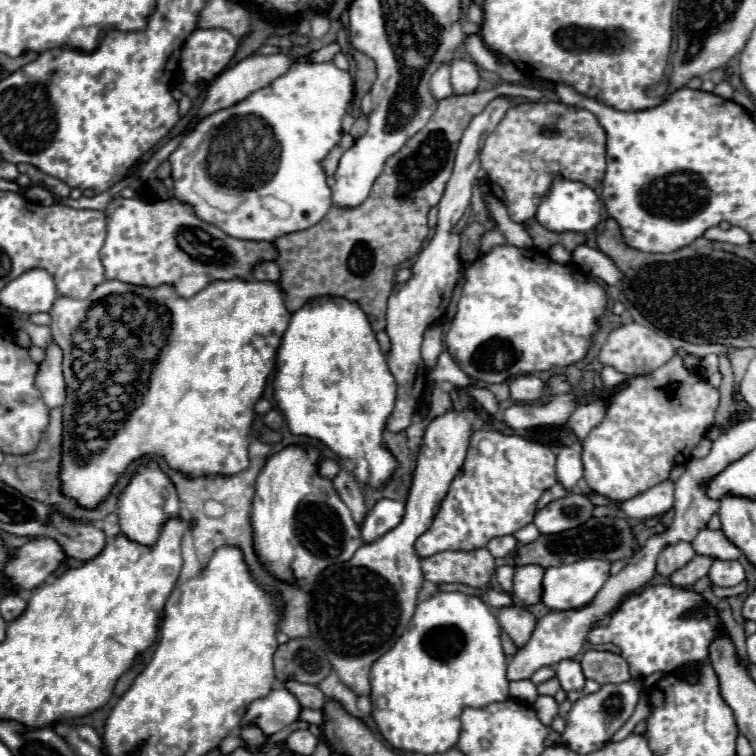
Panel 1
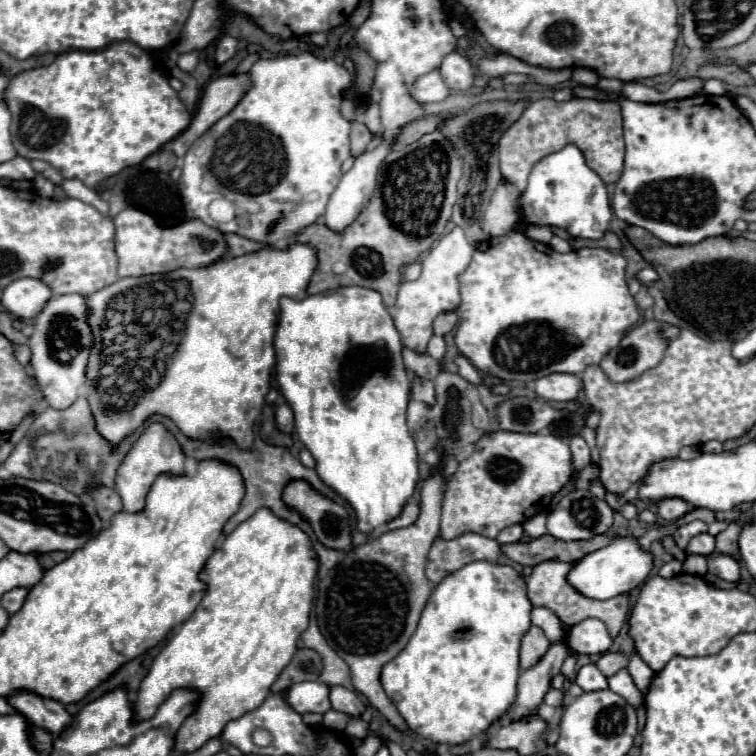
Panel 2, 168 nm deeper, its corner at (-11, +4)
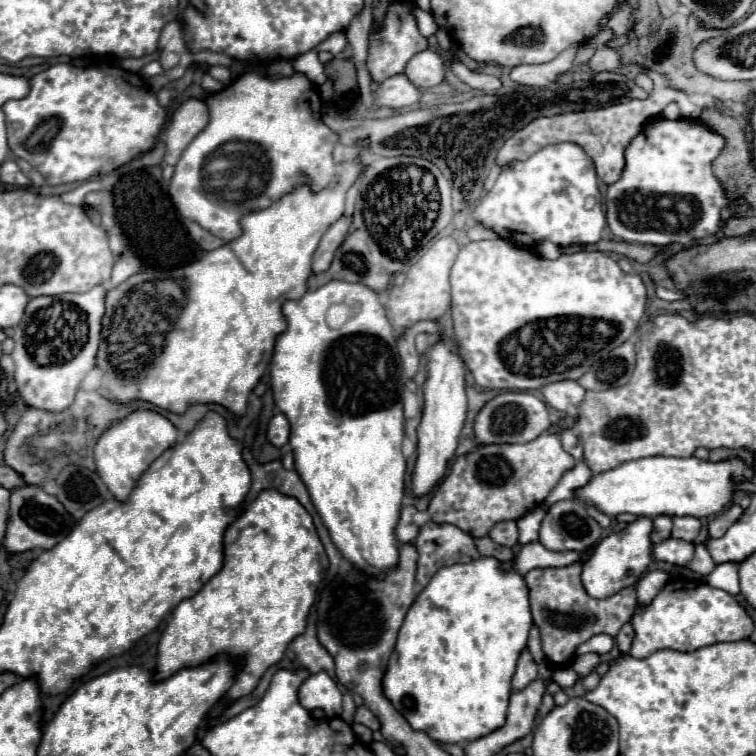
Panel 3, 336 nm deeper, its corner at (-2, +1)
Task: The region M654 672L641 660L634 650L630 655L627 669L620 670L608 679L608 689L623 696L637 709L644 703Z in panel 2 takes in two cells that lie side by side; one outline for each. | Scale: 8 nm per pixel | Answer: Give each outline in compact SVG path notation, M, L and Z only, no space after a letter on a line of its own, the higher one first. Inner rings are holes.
M635 650L630 655L626 670L629 671L633 684L635 684L637 690L641 693L641 696L645 697L654 675L653 670L641 660L641 657L639 657Z
M626 669L620 670L614 676L609 677L608 689L623 696L635 709L644 703L644 697L641 696L641 693L633 684L629 671Z

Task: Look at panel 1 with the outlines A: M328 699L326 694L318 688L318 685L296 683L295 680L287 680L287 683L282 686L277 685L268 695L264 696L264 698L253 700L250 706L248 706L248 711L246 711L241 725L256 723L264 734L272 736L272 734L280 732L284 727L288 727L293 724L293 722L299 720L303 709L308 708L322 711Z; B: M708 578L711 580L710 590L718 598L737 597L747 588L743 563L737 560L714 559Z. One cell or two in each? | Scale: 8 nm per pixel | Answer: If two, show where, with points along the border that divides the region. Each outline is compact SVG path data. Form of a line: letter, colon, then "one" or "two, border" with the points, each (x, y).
A: two, border (282, 686), (297, 699), (303, 708)
B: two, border (744, 581), (742, 580), (730, 586), (710, 583)

